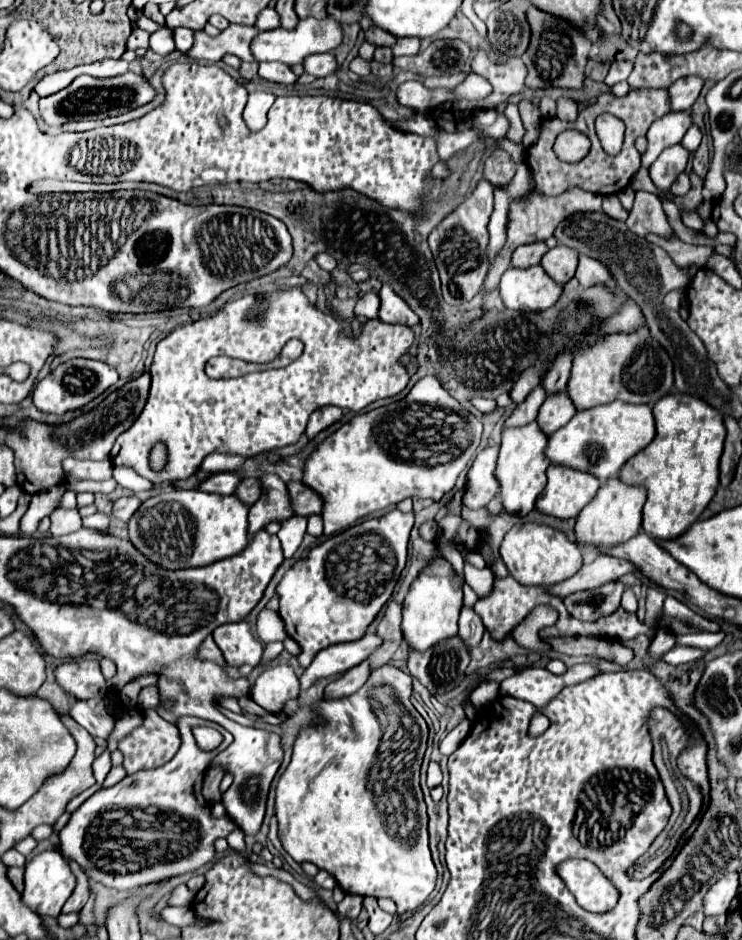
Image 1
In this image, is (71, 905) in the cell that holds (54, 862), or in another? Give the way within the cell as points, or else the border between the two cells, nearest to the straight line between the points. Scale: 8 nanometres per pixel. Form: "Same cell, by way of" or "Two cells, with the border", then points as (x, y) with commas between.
Two cells, with the border (62, 914), (63, 905), (67, 902), (67, 899), (71, 897), (76, 887), (76, 877), (75, 875), (73, 875), (73, 872), (71, 871), (68, 860)

